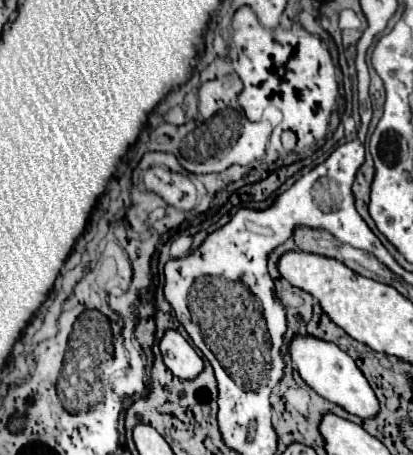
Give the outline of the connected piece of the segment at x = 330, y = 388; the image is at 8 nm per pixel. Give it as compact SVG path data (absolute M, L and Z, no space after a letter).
M307 334L295 336L289 350L291 350L293 364L297 366L301 378L319 396L341 406L345 412L349 412L353 416L359 416L359 418L375 418L377 416L379 400L377 400L371 384L367 382L367 378L363 376L363 372L357 368L355 360L349 354L345 354L341 348L337 348L331 342L323 342L313 336L307 336Z

